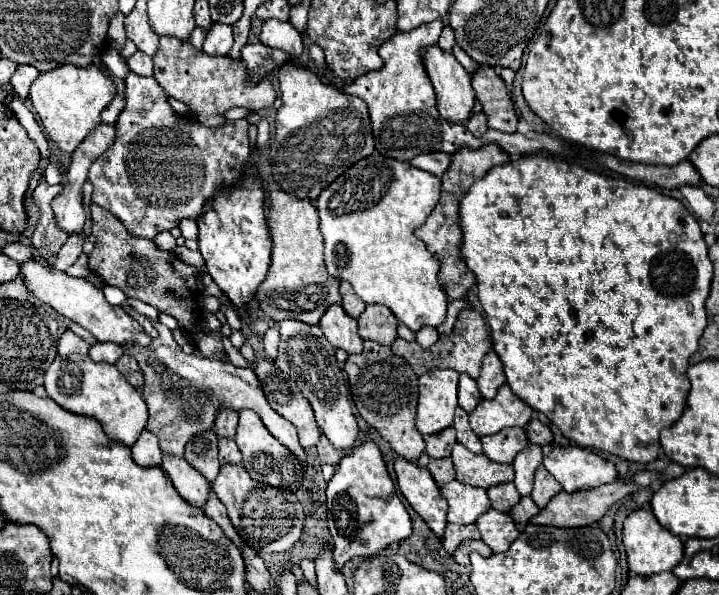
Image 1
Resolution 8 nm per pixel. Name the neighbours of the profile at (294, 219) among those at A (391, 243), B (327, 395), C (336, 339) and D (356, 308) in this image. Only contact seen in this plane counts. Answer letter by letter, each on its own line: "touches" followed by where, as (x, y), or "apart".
A: touches (322, 244)
B: touches (299, 321)
C: touches (327, 309)
D: touches (339, 294)

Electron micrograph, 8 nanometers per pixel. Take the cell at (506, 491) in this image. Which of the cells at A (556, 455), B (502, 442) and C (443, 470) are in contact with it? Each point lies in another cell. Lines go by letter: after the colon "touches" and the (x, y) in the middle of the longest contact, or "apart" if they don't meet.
A: apart
B: apart
C: apart

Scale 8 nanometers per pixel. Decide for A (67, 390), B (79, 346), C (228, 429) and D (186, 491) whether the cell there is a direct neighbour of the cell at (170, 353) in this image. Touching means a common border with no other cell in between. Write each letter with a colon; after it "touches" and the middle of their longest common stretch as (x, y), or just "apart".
A: touches (146, 407)
B: apart
C: touches (220, 411)
D: touches (173, 455)

